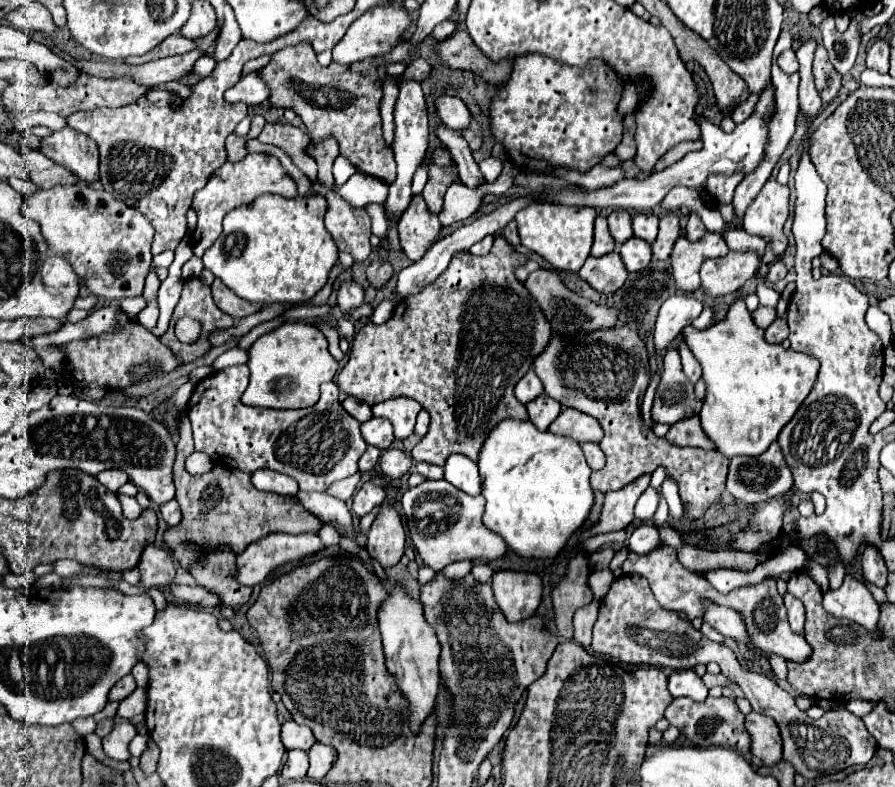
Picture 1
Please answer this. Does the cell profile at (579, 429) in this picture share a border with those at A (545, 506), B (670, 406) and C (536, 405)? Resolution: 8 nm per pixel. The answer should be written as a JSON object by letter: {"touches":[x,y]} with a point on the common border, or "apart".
{"A":{"touches":[564,436]},"B":"apart","C":{"touches":[555,418]}}

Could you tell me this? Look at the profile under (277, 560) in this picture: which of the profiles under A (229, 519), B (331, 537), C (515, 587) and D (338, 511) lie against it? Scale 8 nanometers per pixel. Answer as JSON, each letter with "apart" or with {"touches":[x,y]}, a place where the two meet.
{"A":{"touches":[276,532]},"B":{"touches":[322,542]},"C":"apart","D":"apart"}

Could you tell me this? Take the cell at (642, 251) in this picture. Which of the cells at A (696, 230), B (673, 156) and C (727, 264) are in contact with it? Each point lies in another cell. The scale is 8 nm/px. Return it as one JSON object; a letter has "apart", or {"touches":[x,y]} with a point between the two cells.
{"A":"apart","B":"apart","C":"apart"}

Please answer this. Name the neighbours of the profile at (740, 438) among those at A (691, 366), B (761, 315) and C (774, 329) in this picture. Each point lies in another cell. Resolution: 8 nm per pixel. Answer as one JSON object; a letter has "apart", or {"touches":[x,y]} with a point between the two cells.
{"A":{"touches":[693,355]},"B":{"touches":[755,322]},"C":{"touches":[769,341]}}

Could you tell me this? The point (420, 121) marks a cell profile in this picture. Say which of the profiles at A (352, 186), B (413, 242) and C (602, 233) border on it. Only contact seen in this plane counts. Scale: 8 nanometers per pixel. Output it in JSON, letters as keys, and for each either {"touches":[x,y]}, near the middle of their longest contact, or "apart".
{"A":{"touches":[387,194]},"B":{"touches":[406,206]},"C":"apart"}

